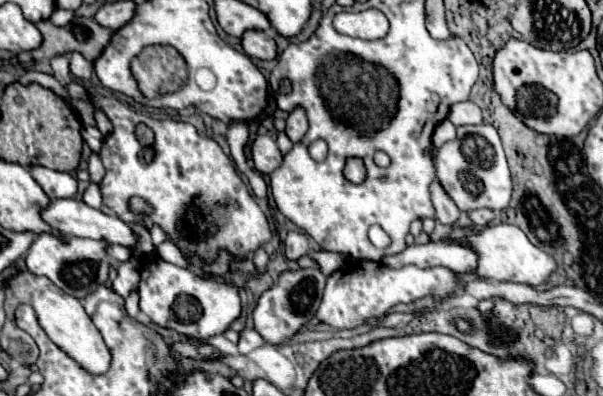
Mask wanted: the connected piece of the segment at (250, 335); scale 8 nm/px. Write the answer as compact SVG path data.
M244 328L240 332L240 340L238 340L238 350L240 354L250 354L252 350L264 346L262 338L258 338L258 332L254 328Z

